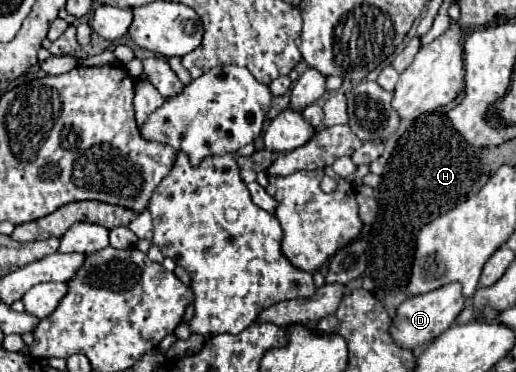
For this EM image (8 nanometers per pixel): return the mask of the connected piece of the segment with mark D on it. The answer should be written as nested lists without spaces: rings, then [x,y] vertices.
[[[451,283],[451,285],[441,287],[441,289],[409,297],[407,301],[403,301],[399,305],[389,333],[391,333],[391,337],[397,345],[415,351],[417,347],[423,347],[423,345],[431,343],[443,331],[447,331],[455,323],[455,319],[457,319],[457,315],[463,307],[465,307],[465,299],[461,295],[461,285],[459,283]]]

